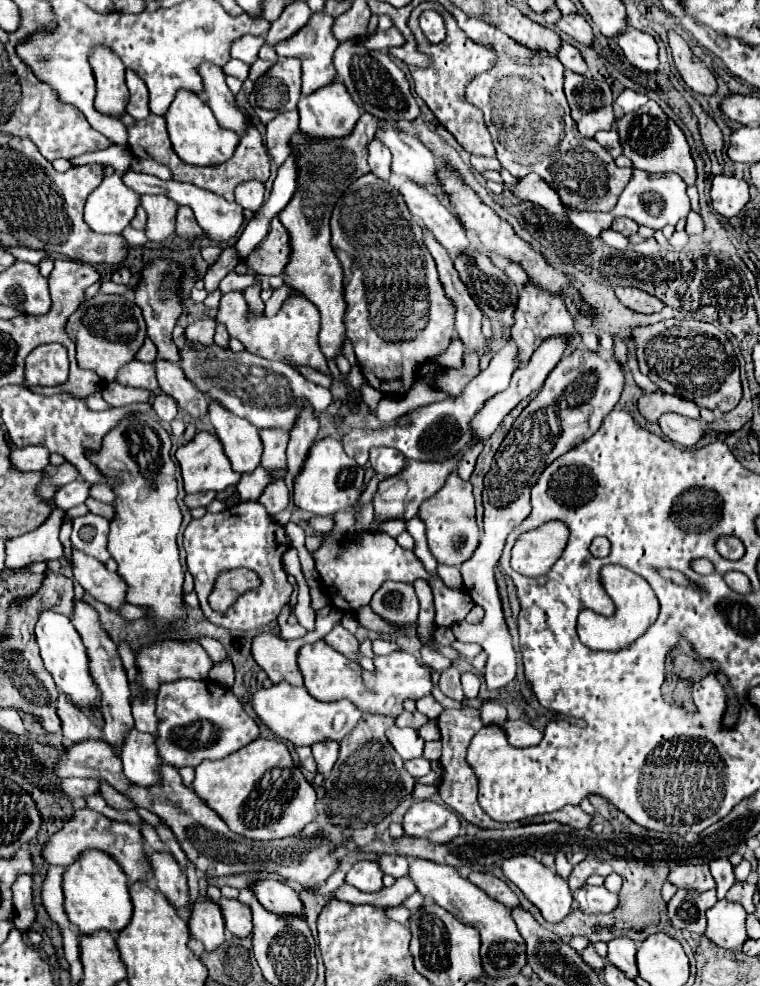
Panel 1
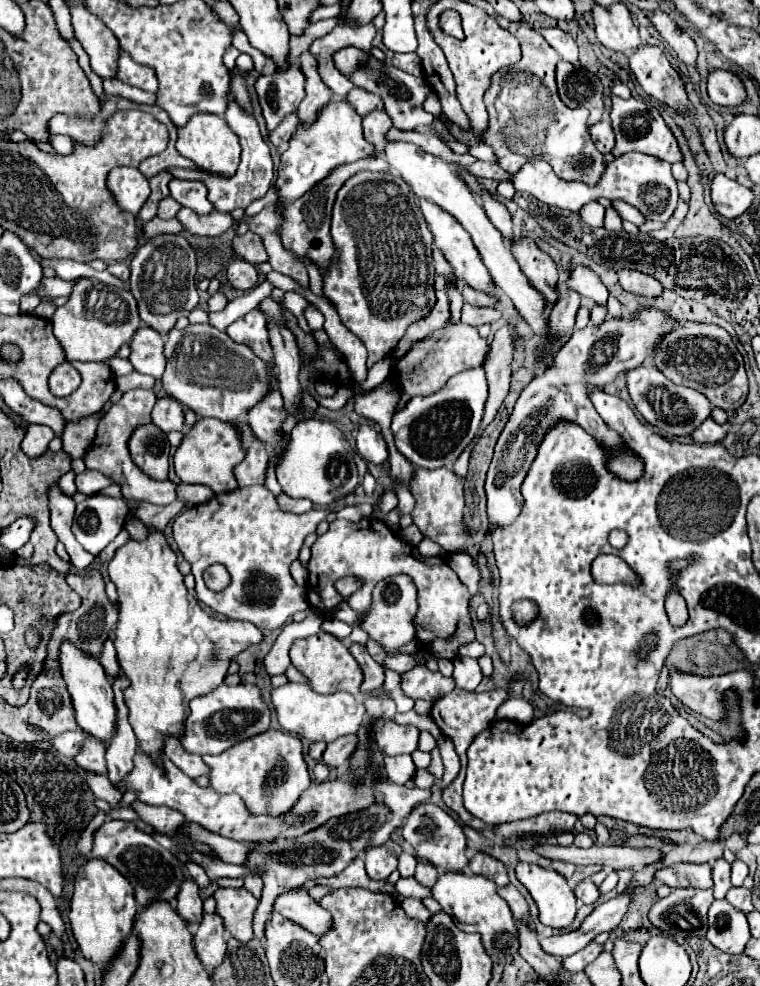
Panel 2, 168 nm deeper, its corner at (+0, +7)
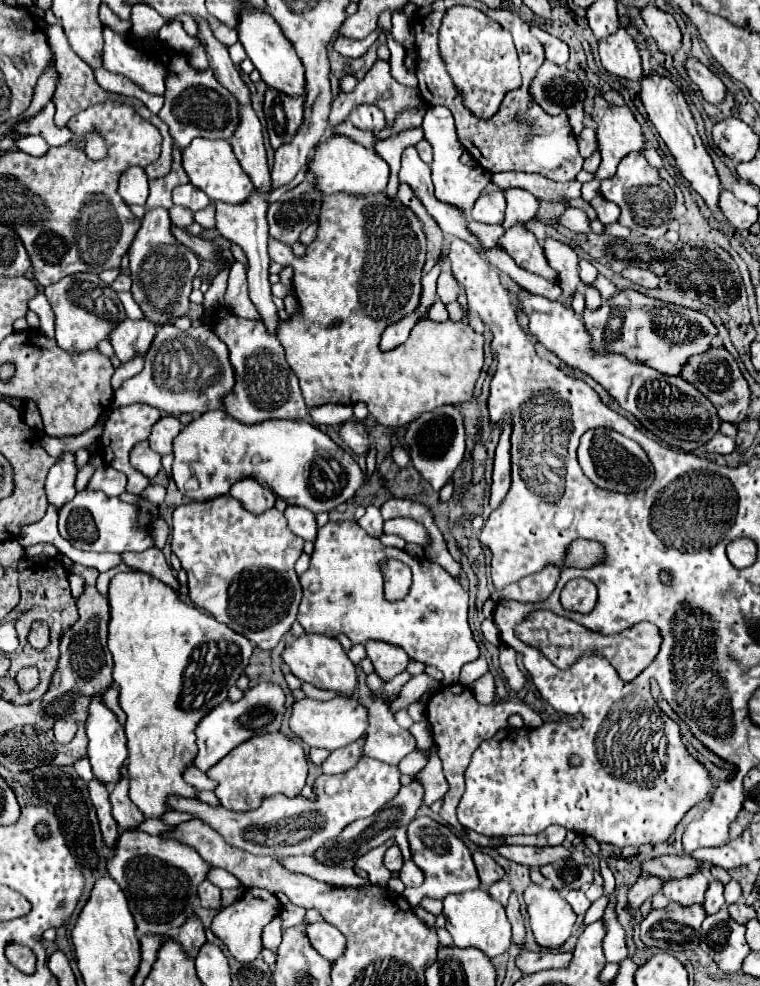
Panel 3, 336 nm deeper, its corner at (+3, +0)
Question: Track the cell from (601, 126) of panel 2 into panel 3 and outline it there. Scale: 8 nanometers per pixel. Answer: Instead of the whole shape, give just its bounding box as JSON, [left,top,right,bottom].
[577,116,597,158]

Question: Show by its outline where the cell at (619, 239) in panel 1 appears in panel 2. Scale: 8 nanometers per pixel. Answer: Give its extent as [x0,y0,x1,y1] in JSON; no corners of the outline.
[580,201,604,227]

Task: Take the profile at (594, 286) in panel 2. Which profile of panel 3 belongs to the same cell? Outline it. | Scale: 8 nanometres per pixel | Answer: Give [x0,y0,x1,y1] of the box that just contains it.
[579,260,597,286]

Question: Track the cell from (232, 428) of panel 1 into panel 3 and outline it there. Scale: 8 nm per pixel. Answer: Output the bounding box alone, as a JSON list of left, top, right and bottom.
[229,476,275,514]

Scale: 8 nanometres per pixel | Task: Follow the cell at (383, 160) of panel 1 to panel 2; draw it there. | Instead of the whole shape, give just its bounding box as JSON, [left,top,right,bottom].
[362,109,392,153]

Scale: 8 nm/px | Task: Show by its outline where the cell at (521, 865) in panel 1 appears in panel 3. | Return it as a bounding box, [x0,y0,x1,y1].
[523,882,577,948]

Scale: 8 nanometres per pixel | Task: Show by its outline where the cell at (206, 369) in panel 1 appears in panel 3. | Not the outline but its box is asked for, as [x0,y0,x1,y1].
[113,324,235,416]

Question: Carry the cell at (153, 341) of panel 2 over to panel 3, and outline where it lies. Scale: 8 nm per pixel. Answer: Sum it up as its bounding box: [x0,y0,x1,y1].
[111,318,157,362]

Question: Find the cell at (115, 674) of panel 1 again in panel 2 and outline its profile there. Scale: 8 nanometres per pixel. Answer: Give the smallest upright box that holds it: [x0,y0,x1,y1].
[106,675,138,787]

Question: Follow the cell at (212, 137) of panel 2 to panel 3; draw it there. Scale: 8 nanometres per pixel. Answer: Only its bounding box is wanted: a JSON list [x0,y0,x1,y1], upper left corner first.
[183,140,253,204]

